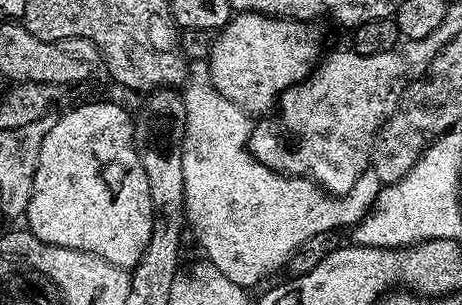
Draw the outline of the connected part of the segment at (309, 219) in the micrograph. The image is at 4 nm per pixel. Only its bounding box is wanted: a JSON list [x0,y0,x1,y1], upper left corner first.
[182,61,385,288]

